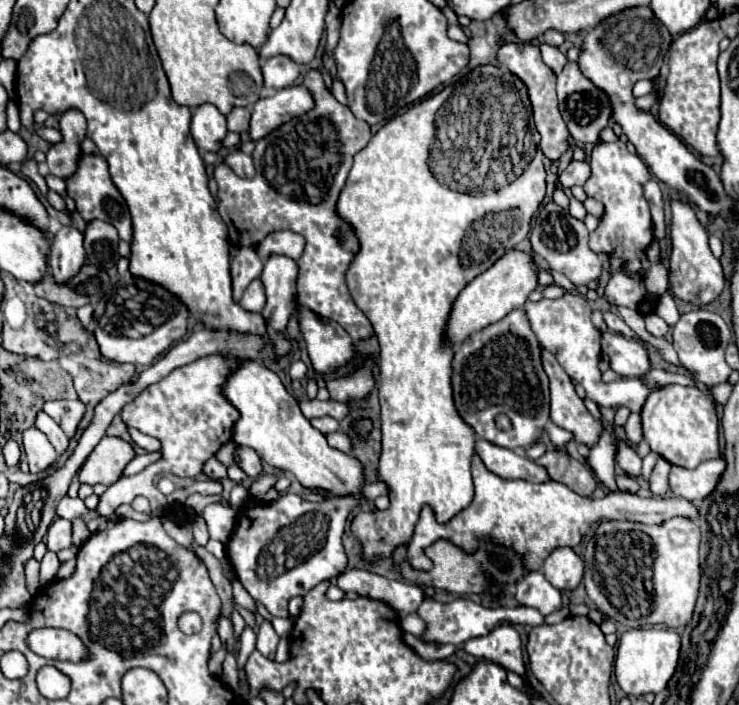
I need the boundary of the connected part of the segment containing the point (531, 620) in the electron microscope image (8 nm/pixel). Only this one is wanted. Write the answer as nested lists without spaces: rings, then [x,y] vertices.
[[[425,599],[421,603],[421,607],[417,609],[417,613],[427,623],[427,631],[425,631],[423,639],[437,641],[437,643],[453,643],[453,645],[461,645],[473,637],[489,635],[501,623],[531,625],[531,627],[545,623],[545,615],[541,615],[533,607],[483,607],[469,599],[457,599],[451,603],[439,603],[435,599]]]

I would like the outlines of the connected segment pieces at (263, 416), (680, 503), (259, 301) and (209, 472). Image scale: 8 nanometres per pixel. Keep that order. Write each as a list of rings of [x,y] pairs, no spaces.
[[[243,361],[239,369],[229,375],[223,391],[241,413],[241,419],[233,429],[235,443],[255,449],[257,455],[271,467],[293,473],[295,479],[307,489],[335,497],[361,493],[365,485],[363,463],[339,449],[329,447],[325,435],[301,415],[297,399],[285,391],[279,377],[261,361]]]
[[[473,455],[471,471],[473,471],[473,483],[475,483],[475,497],[467,509],[459,511],[447,523],[439,523],[431,507],[421,509],[419,521],[415,525],[413,537],[409,541],[409,551],[407,551],[413,567],[421,571],[427,571],[431,567],[427,557],[421,555],[421,551],[433,545],[437,539],[447,539],[465,553],[475,553],[481,541],[489,539],[491,543],[509,547],[517,555],[521,555],[525,571],[531,573],[531,571],[541,569],[543,561],[553,549],[575,547],[593,527],[593,523],[597,523],[599,519],[627,519],[627,521],[653,525],[653,523],[663,523],[671,517],[687,517],[691,521],[697,521],[699,517],[697,505],[681,497],[643,499],[639,495],[617,491],[617,493],[607,493],[601,499],[593,499],[593,497],[581,497],[557,481],[549,481],[549,483],[529,483],[521,479],[507,481],[491,473],[483,465],[479,455]]]
[[[255,279],[253,283],[249,283],[249,287],[243,293],[243,299],[239,301],[239,305],[245,311],[263,311],[265,307],[265,289],[261,279]]]
[[[211,457],[209,461],[205,461],[203,473],[205,473],[209,479],[217,479],[217,481],[227,479],[227,467],[225,467],[221,461],[217,461],[217,457]]]

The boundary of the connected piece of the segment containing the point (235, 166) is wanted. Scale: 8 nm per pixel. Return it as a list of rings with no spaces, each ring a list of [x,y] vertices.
[[[241,149],[229,153],[225,157],[225,165],[233,169],[235,175],[239,177],[245,177],[245,179],[251,179],[255,175],[255,167],[253,167],[253,159],[251,155],[245,155]]]

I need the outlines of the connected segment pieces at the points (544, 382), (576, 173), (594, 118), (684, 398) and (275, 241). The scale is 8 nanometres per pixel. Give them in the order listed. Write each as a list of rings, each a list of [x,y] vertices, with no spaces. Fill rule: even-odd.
[[[515,309],[509,315],[505,315],[501,321],[491,323],[483,327],[481,331],[469,335],[457,349],[453,359],[453,397],[455,407],[461,413],[461,417],[473,427],[477,437],[491,441],[499,447],[517,449],[517,447],[531,447],[539,441],[545,423],[549,421],[549,379],[541,365],[541,343],[531,331],[529,319],[523,309]],[[499,413],[509,415],[513,429],[499,431],[495,427],[495,417]]]
[[[571,161],[569,167],[565,169],[565,173],[559,175],[557,183],[563,187],[563,189],[571,189],[575,185],[585,185],[585,181],[591,177],[591,171],[589,171],[589,163],[587,161]]]
[[[569,61],[565,65],[565,69],[557,75],[557,95],[559,95],[559,111],[573,135],[575,141],[581,143],[591,143],[597,145],[599,143],[599,133],[609,125],[611,119],[611,101],[607,97],[605,91],[597,89],[581,71],[577,61]]]
[[[665,385],[653,391],[643,405],[643,437],[651,451],[659,453],[671,465],[695,469],[707,459],[721,457],[719,419],[713,399],[697,387]]]
[[[283,229],[283,231],[273,231],[269,237],[263,239],[257,247],[257,255],[261,259],[267,259],[269,255],[279,253],[279,255],[289,255],[291,259],[299,259],[303,249],[305,249],[303,235]]]

